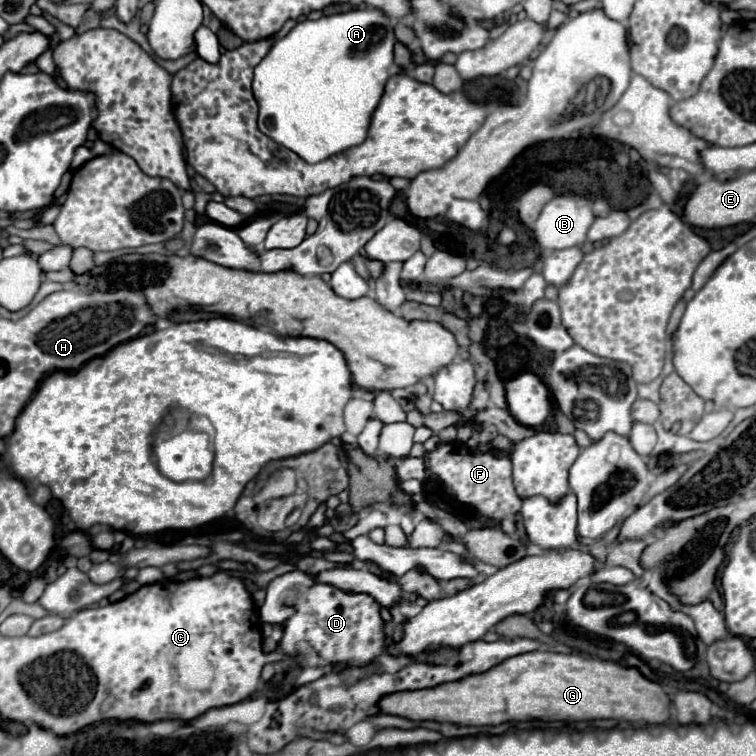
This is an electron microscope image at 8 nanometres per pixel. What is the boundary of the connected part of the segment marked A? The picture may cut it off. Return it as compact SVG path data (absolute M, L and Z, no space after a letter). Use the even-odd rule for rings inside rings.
M353 9L339 15L323 15L317 21L301 21L295 29L275 41L267 57L255 67L253 95L259 103L259 129L295 151L307 163L319 163L367 139L371 117L381 101L389 69L393 67L395 33L389 17L381 9Z

